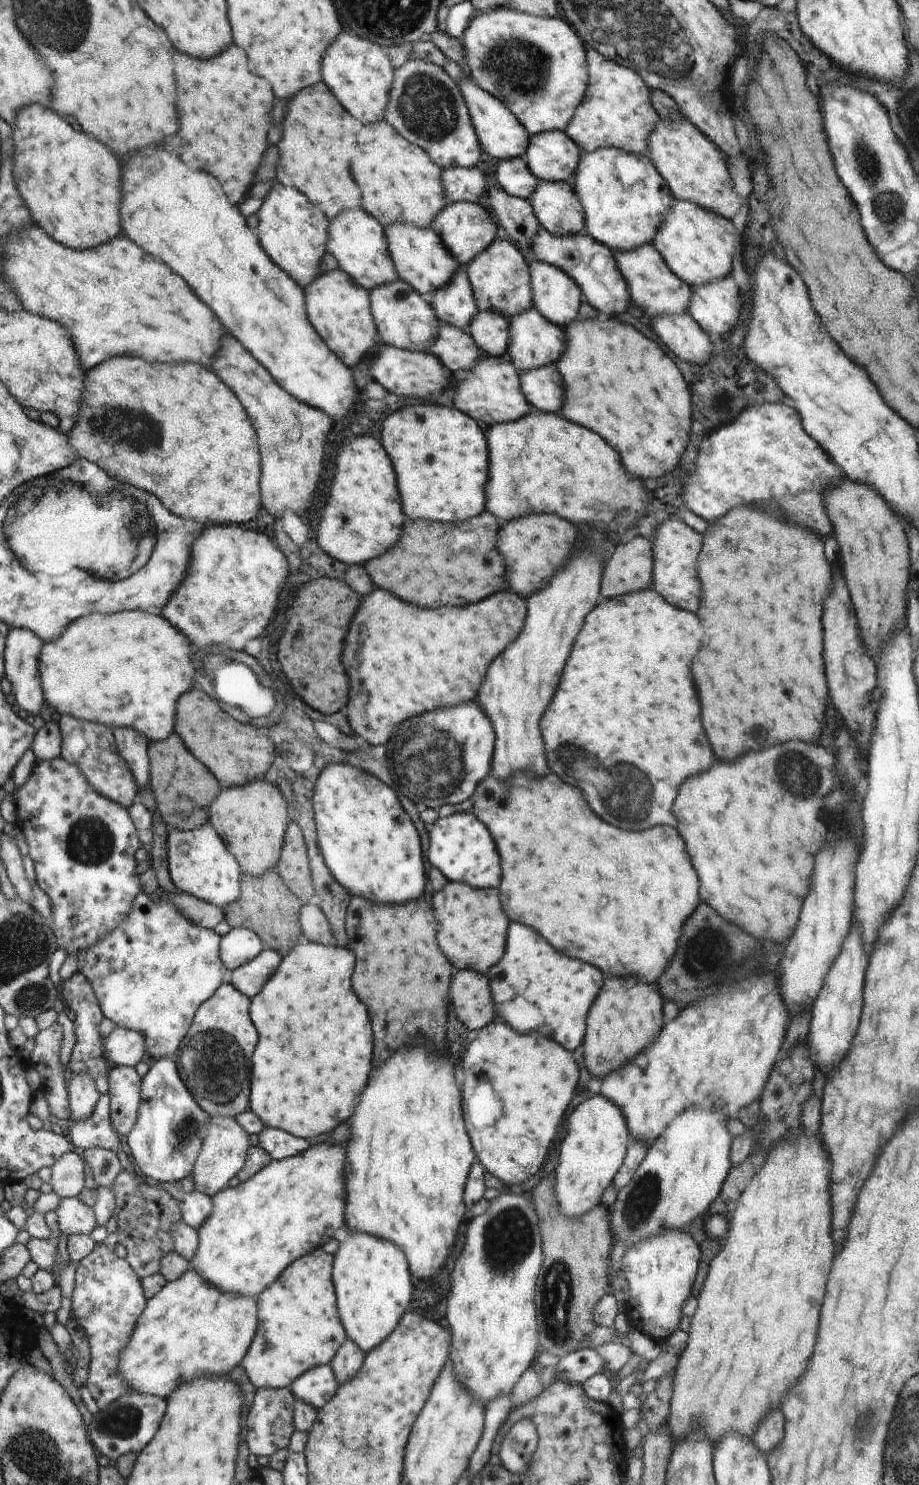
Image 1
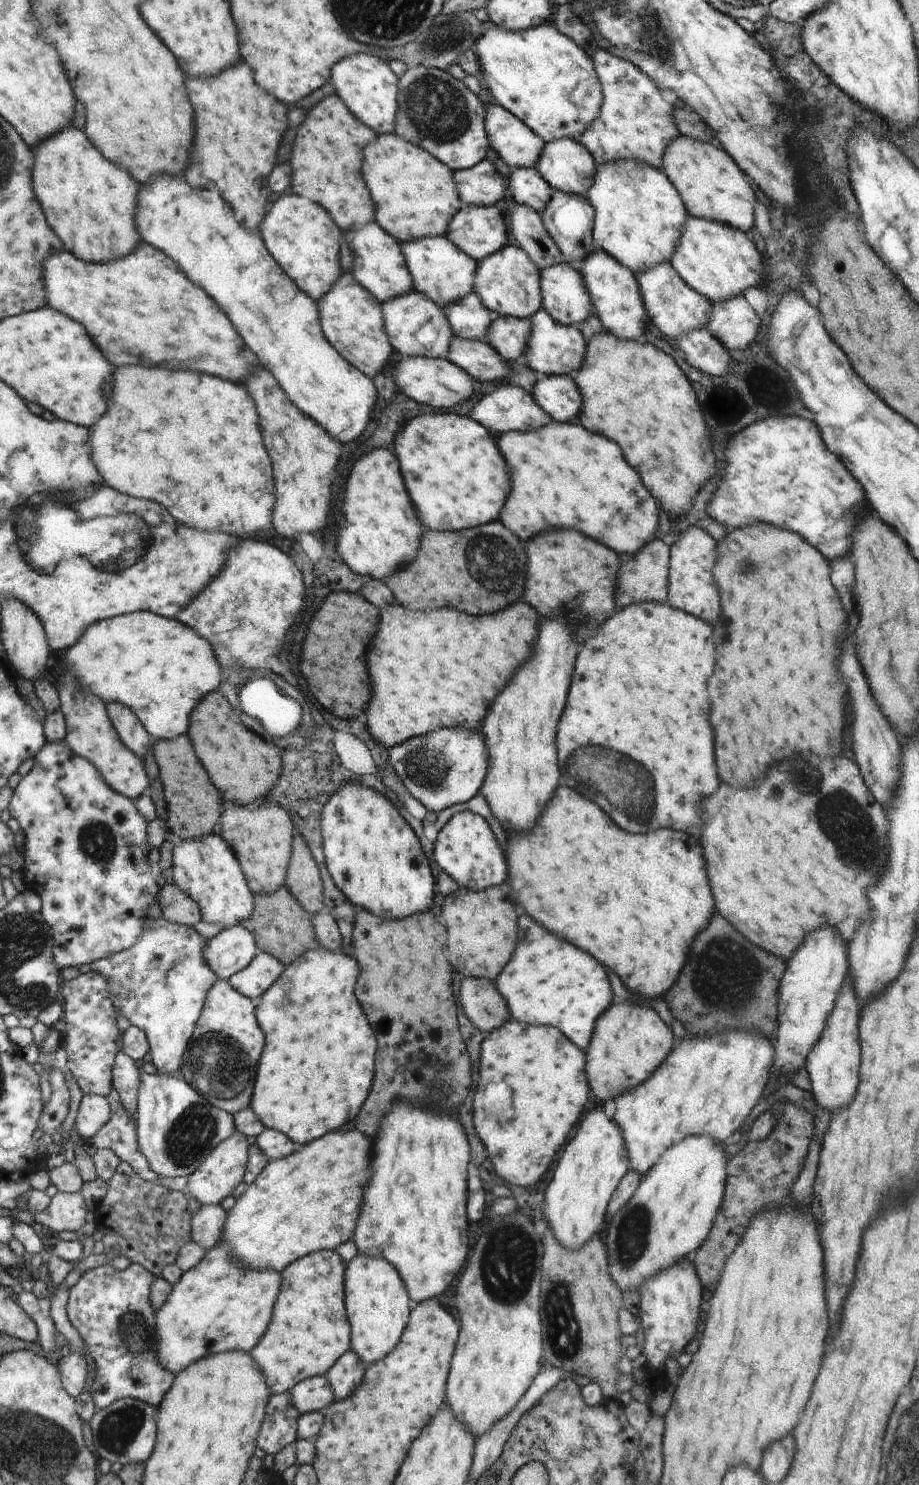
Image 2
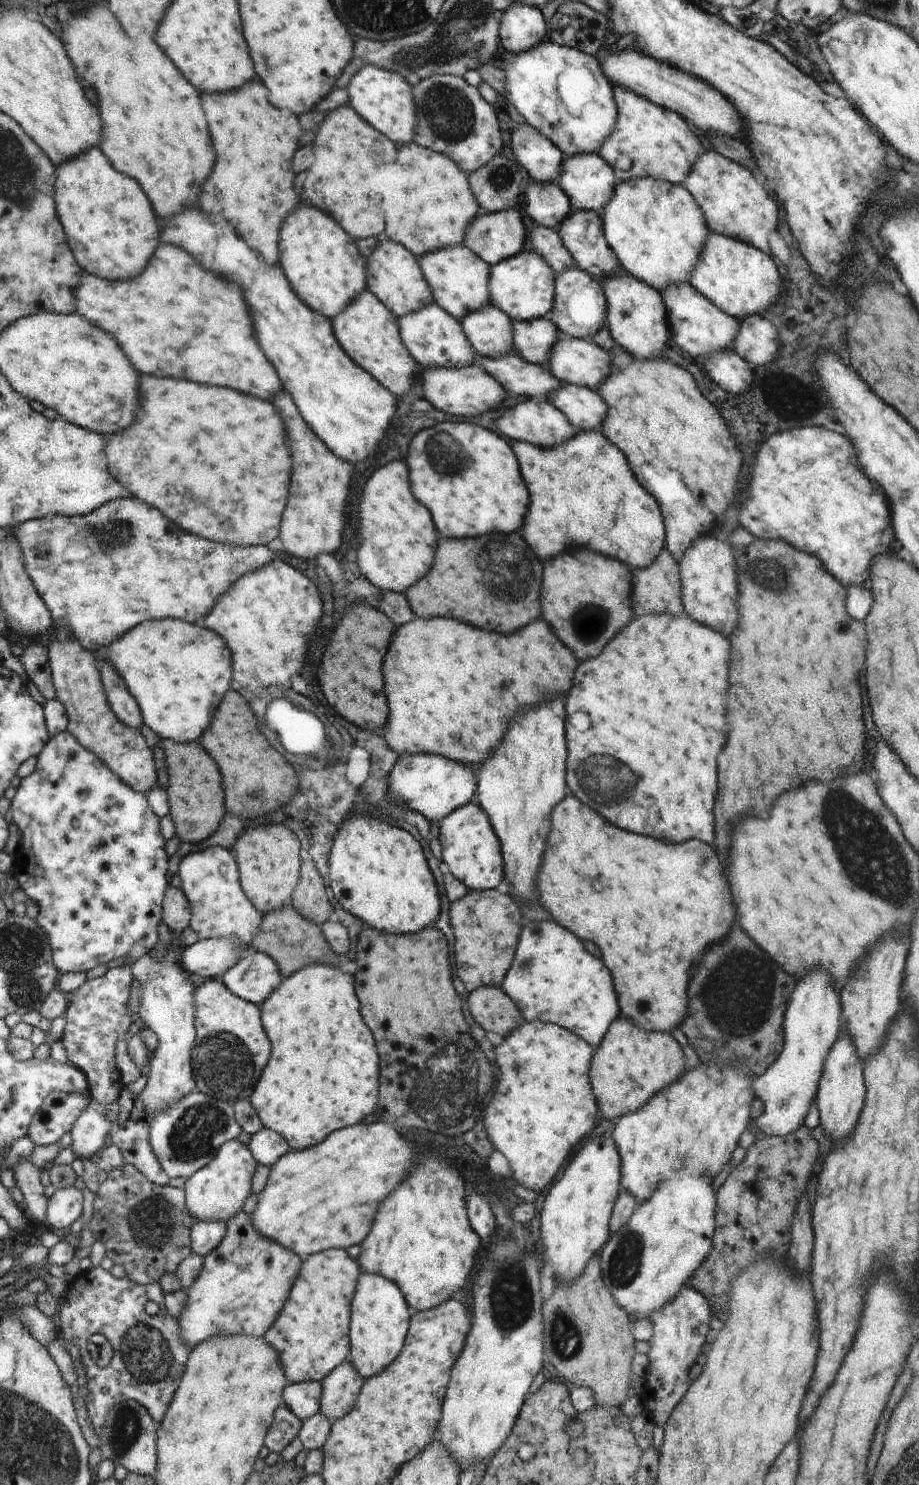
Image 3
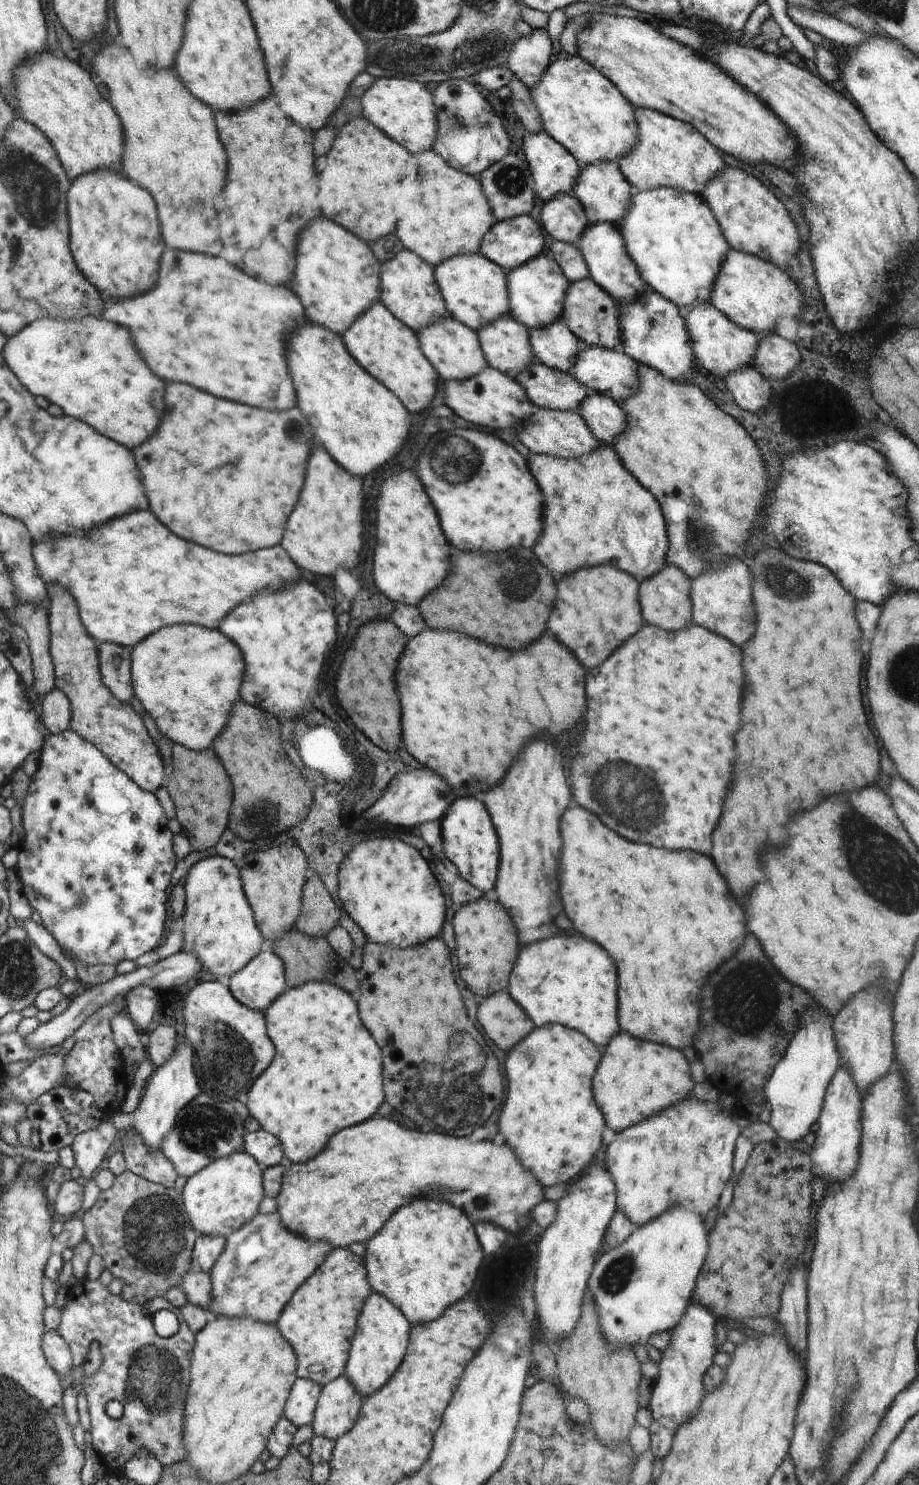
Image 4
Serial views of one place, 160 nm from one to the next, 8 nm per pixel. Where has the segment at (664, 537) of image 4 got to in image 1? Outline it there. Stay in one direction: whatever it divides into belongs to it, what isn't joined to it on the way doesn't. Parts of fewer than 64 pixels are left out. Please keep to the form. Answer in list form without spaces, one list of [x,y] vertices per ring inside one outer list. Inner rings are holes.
[[[531,406],[531,412],[514,422],[492,423],[486,426],[488,449],[490,450],[490,479],[488,480],[488,510],[502,523],[526,516],[530,512],[550,512],[564,516],[576,524],[588,524],[594,530],[608,532],[612,543],[622,539],[624,534],[638,522],[648,506],[648,494],[640,479],[628,478],[616,450],[604,442],[598,434],[586,430],[580,424],[572,424],[559,413],[542,412]]]

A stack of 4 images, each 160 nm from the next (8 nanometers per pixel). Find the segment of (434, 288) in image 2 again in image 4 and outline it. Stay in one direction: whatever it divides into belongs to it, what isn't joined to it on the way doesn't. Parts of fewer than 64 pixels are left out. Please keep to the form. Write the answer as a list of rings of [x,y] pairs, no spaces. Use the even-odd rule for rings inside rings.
[[[479,253],[463,254],[448,259],[434,268],[435,279],[442,289],[443,299],[447,303],[452,318],[475,331],[496,322],[504,315],[510,316],[510,281],[508,272],[495,261]]]

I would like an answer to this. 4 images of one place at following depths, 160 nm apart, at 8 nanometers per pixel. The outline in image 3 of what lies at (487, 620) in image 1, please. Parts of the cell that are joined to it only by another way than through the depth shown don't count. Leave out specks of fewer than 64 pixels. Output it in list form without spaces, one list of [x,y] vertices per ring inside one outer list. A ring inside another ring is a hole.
[[[417,617],[397,626],[383,660],[383,680],[391,709],[383,737],[399,755],[440,755],[462,765],[470,765],[472,770],[477,771],[498,748],[514,714],[541,705],[556,695],[567,698],[574,684],[574,670],[578,667],[574,653],[542,618],[532,621],[512,636],[502,636],[478,630],[456,619]]]

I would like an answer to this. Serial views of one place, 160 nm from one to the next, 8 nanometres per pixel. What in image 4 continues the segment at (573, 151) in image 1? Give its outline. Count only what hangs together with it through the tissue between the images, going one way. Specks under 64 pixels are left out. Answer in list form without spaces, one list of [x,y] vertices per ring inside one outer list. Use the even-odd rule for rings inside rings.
[[[600,161],[583,168],[583,174],[579,176],[573,194],[582,202],[590,224],[609,222],[622,225],[623,220],[627,219],[628,211],[633,207],[636,192],[618,164]]]

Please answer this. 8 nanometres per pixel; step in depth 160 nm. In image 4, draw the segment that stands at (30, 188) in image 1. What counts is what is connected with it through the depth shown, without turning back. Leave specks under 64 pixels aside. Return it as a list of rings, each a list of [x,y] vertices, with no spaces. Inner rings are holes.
[[[107,169],[94,171],[87,175],[79,176],[79,179],[71,181],[70,191],[67,192],[67,213],[72,218],[72,252],[74,252],[75,263],[79,265],[80,272],[100,292],[104,292],[104,298],[132,298],[136,294],[148,292],[156,286],[158,270],[160,270],[160,258],[166,250],[164,240],[160,236],[160,222],[156,214],[156,204],[152,196],[142,190],[140,186],[132,184],[130,180],[124,180],[122,174],[114,174]]]

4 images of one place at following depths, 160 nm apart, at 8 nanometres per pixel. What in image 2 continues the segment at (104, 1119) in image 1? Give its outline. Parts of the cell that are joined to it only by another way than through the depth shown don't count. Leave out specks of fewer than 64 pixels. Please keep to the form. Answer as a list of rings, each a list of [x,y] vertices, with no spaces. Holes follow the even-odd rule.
[[[112,1091],[111,1094],[107,1096],[107,1099],[110,1101],[111,1105],[111,1119],[100,1128],[87,1145],[91,1149],[113,1150],[121,1161],[131,1165],[145,1181],[156,1183],[158,1175],[154,1169],[150,1168],[150,1165],[148,1164],[149,1160],[146,1160],[146,1157],[142,1154],[139,1147],[137,1138],[137,1120],[135,1119],[136,1112],[134,1112],[134,1115],[129,1113],[129,1110],[121,1103],[118,1091]]]

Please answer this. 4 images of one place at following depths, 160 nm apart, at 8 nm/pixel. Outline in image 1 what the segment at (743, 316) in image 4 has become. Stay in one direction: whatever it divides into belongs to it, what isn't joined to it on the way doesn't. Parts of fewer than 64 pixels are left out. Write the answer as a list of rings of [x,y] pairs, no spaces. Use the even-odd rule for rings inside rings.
[[[675,198],[671,212],[664,216],[663,224],[660,224],[651,244],[667,262],[671,272],[692,288],[730,276],[736,243],[736,228],[732,219],[688,200]]]

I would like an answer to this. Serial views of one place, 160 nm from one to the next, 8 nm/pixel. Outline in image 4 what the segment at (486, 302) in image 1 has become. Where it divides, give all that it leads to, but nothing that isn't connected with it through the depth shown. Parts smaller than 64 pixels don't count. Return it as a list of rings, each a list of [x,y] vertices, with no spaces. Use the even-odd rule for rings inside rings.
[[[546,255],[537,256],[528,264],[512,269],[507,277],[510,281],[510,316],[527,325],[530,330],[551,326],[562,319],[566,308],[567,288],[571,282],[557,260]]]

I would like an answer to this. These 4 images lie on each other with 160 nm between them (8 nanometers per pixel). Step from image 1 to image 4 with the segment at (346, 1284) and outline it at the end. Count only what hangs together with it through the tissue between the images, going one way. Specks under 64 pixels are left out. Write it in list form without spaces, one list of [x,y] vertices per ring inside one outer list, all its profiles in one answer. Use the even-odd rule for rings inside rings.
[[[376,1292],[363,1304],[348,1352],[346,1370],[343,1372],[360,1394],[364,1392],[364,1396],[370,1396],[380,1390],[402,1364],[410,1332],[410,1322],[404,1316],[394,1302]]]

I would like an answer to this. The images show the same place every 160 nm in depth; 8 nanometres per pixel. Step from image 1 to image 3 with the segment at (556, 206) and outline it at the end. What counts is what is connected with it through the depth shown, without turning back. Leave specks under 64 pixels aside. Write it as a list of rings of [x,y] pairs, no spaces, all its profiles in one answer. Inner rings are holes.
[[[572,208],[571,215],[557,230],[564,246],[571,252],[572,258],[576,261],[576,266],[591,277],[597,280],[606,280],[627,273],[620,264],[614,249],[607,243],[601,214]]]

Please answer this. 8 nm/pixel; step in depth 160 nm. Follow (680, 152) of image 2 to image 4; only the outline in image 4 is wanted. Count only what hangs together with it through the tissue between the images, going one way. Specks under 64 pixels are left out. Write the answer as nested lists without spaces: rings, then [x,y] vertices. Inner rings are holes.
[[[736,167],[724,168],[706,185],[700,197],[710,207],[732,249],[757,256],[779,269],[790,268],[788,260],[801,247],[796,223],[780,199],[756,177]]]

